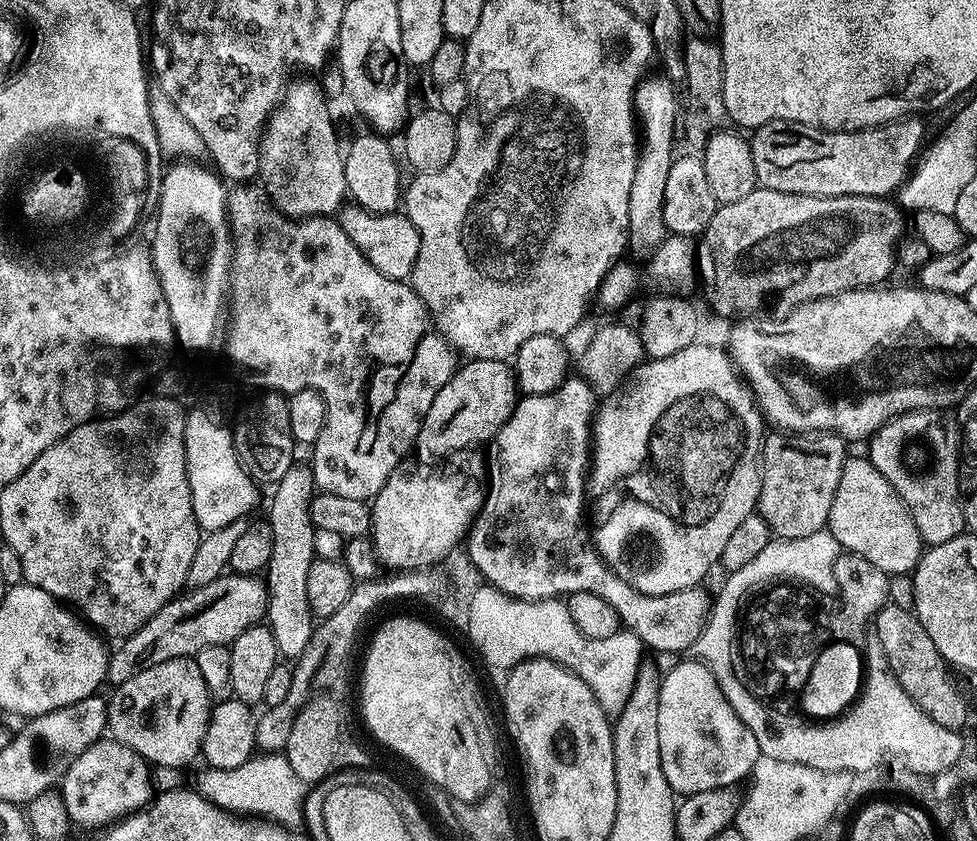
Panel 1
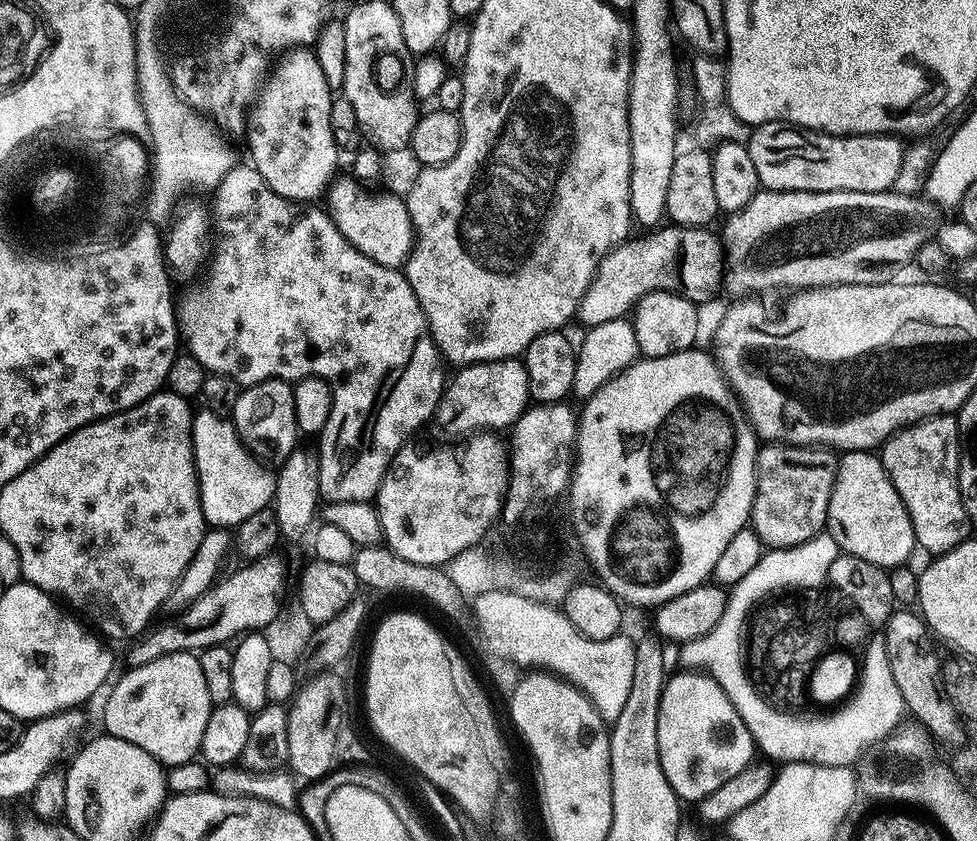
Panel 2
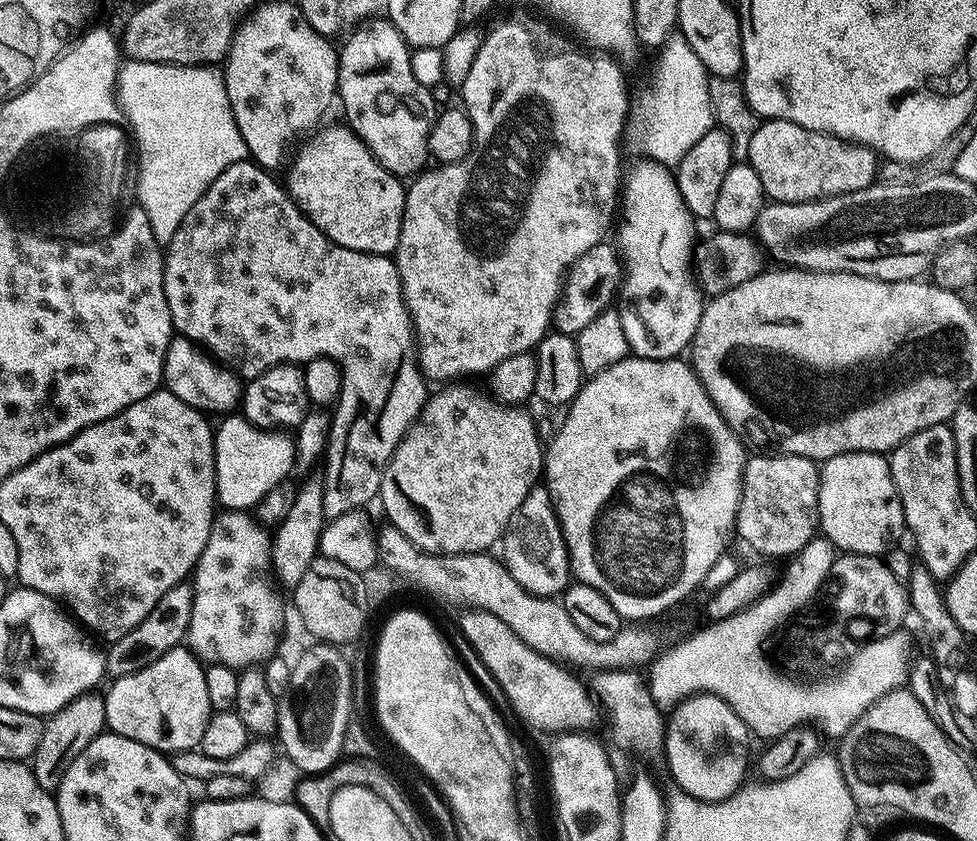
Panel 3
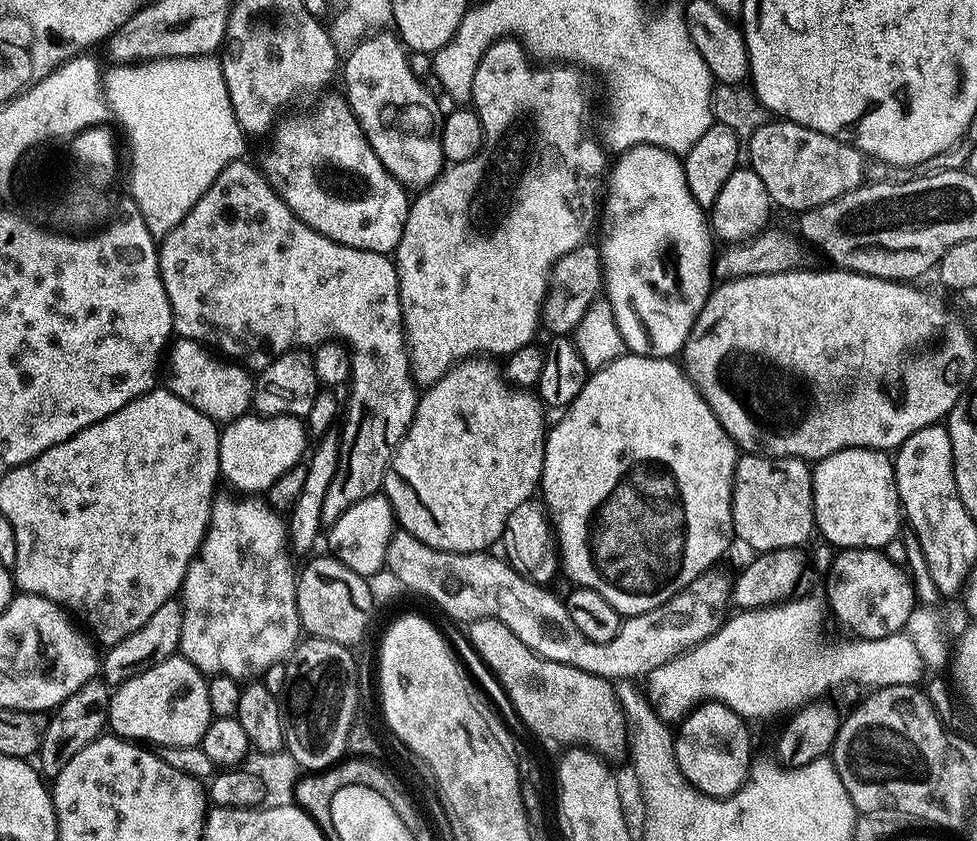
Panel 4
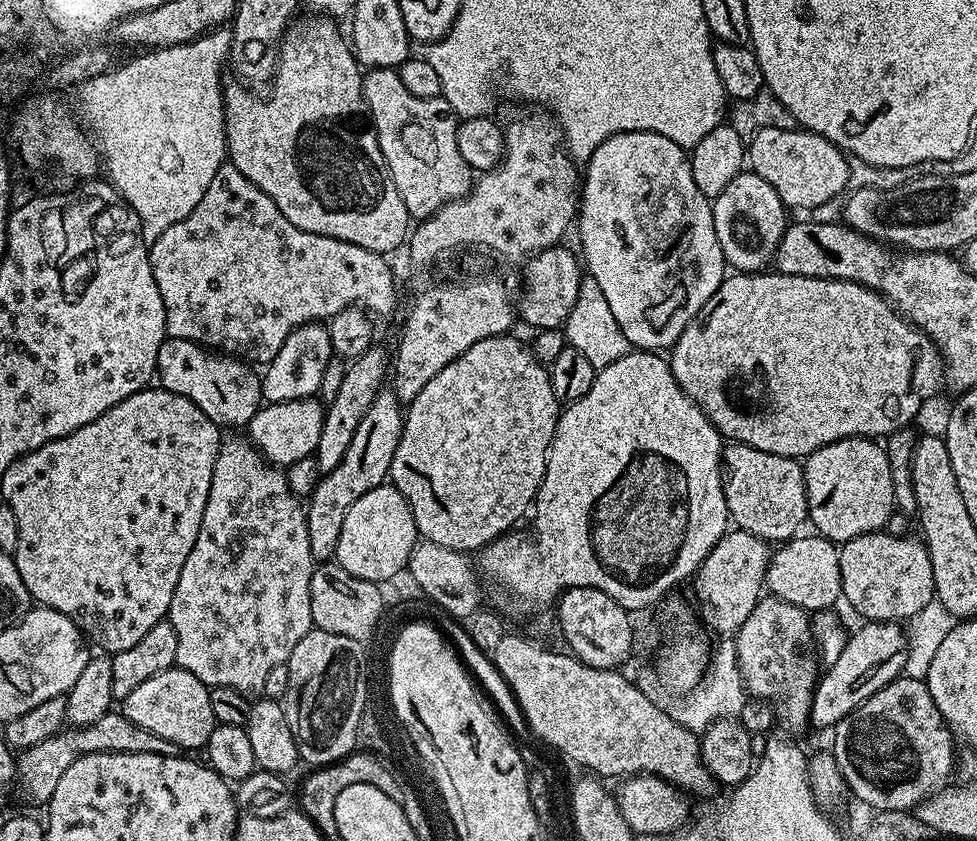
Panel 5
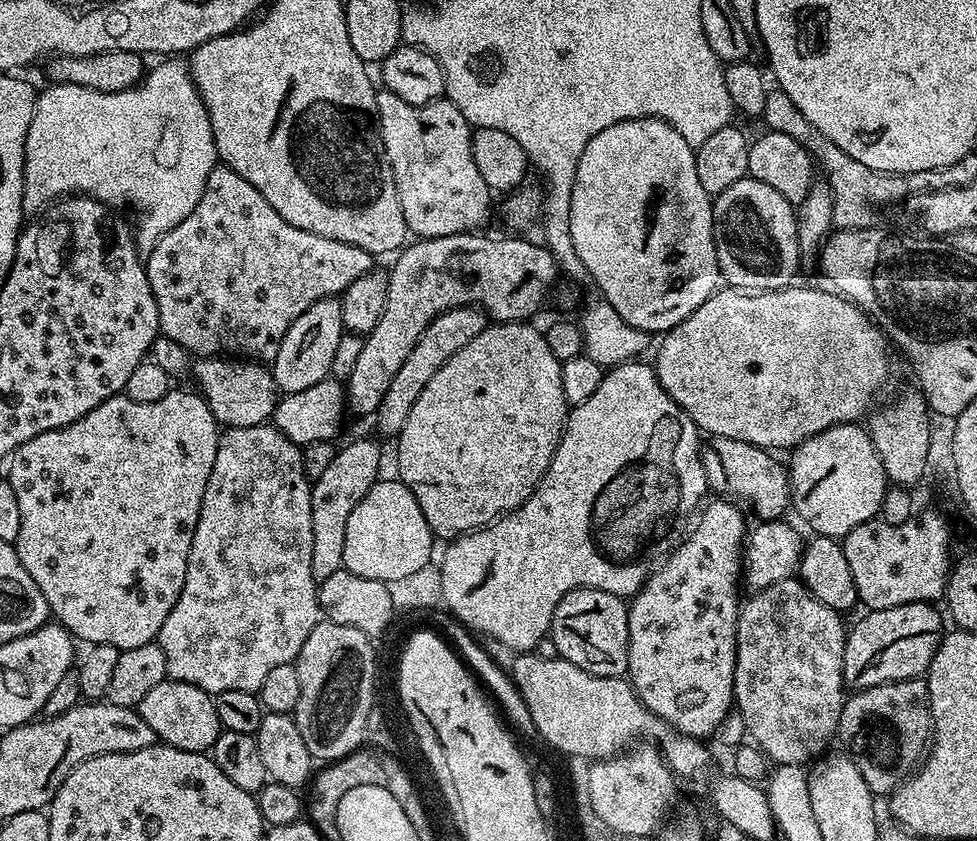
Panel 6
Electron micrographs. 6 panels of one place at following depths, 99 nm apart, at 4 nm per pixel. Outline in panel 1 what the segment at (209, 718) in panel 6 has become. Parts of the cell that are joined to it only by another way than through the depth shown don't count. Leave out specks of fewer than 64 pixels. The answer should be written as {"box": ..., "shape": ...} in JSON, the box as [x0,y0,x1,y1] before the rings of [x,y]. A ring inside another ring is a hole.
{"box":[107,658,214,770],"shape":[[[181,658],[179,660],[171,660],[170,662],[158,662],[154,666],[150,666],[146,670],[142,670],[138,674],[134,674],[134,678],[130,678],[130,682],[122,682],[115,685],[113,696],[110,696],[110,707],[108,710],[108,727],[107,731],[110,733],[111,739],[118,741],[120,744],[124,744],[132,752],[137,752],[143,760],[148,761],[149,765],[159,766],[164,770],[171,770],[170,768],[180,768],[183,764],[188,764],[192,759],[201,755],[204,747],[204,739],[206,738],[206,726],[208,725],[208,719],[212,713],[214,707],[214,701],[209,696],[206,690],[206,682],[202,679],[202,673],[198,670],[195,659]]]}

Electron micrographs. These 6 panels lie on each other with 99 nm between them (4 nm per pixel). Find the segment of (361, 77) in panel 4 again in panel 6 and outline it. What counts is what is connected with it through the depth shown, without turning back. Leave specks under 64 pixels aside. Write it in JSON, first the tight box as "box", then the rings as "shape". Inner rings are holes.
{"box":[376,90,493,238],"shape":[[[380,90],[376,94],[376,105],[380,137],[392,167],[398,202],[402,206],[409,233],[420,238],[438,238],[483,229],[483,224],[492,216],[488,207],[493,197],[486,182],[482,182],[482,174],[478,174],[478,166],[474,166],[473,129],[466,118],[462,118],[462,114],[447,98],[431,100],[428,104],[411,104],[406,102],[406,98],[398,98],[398,94]]]}

